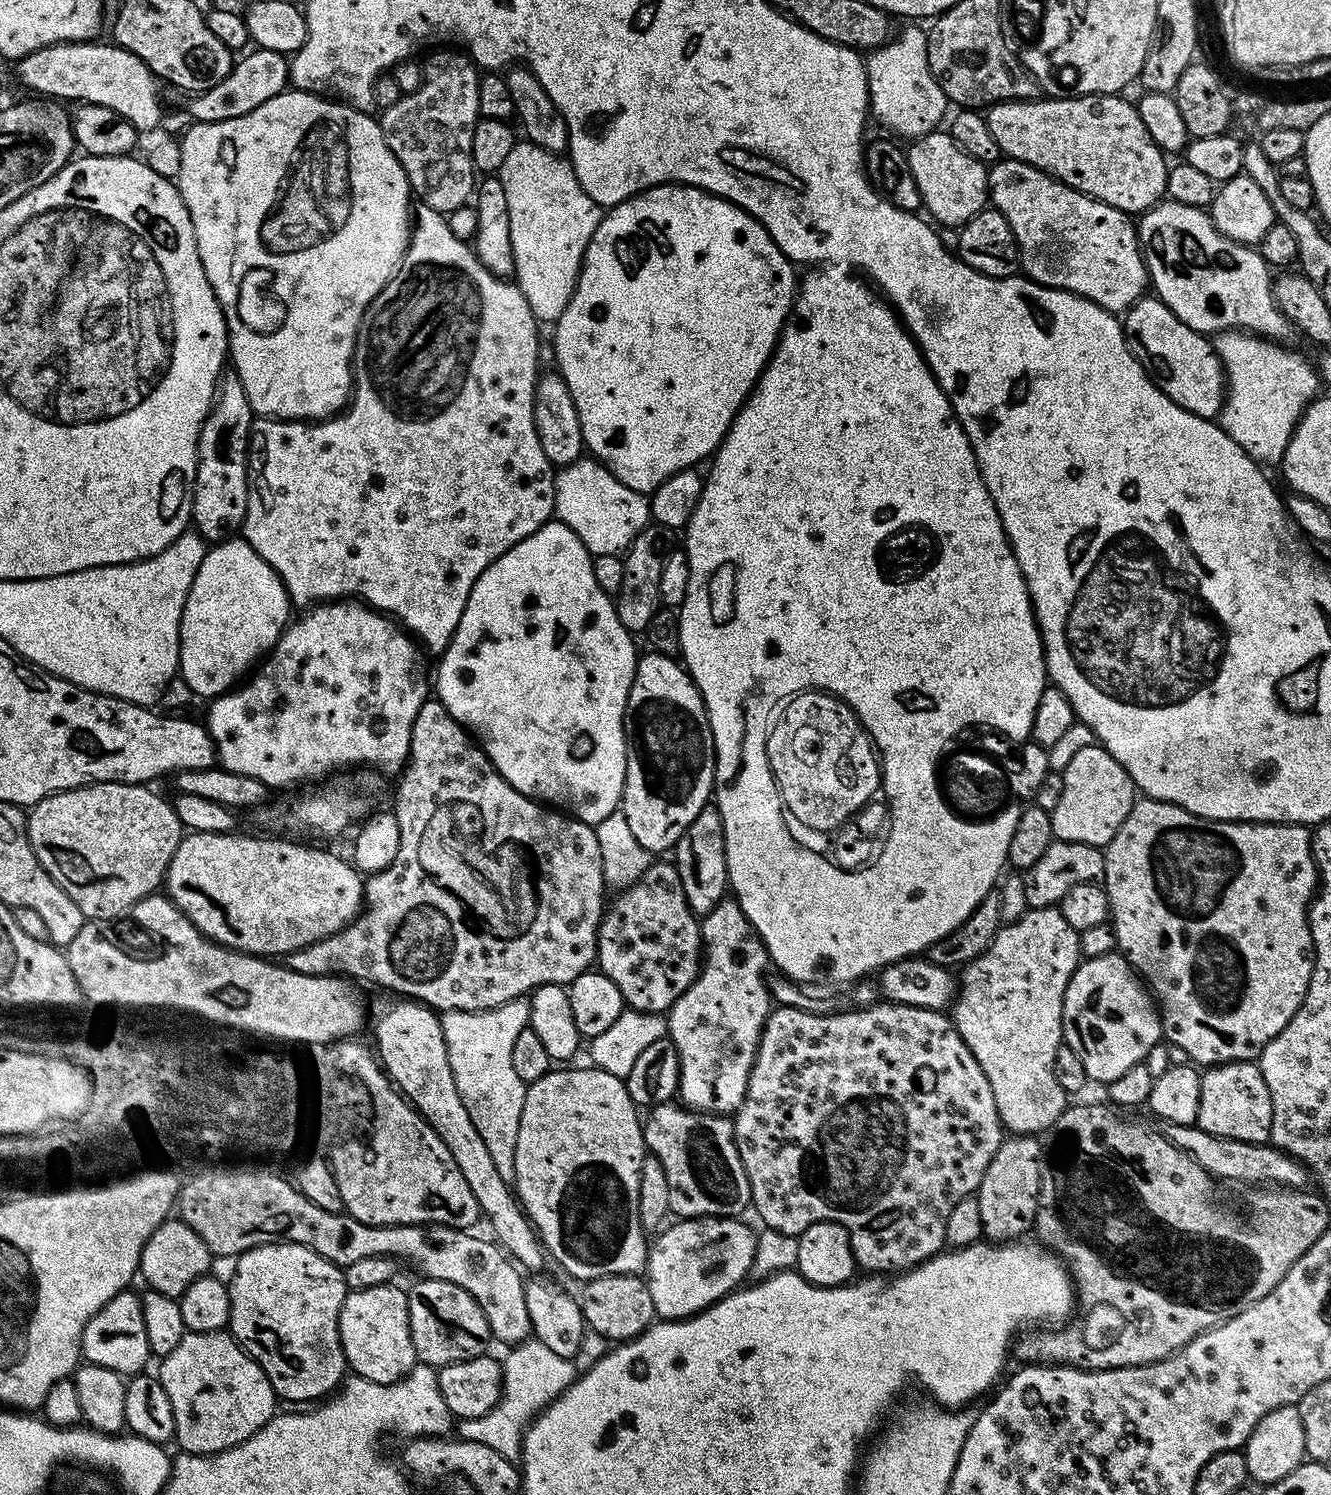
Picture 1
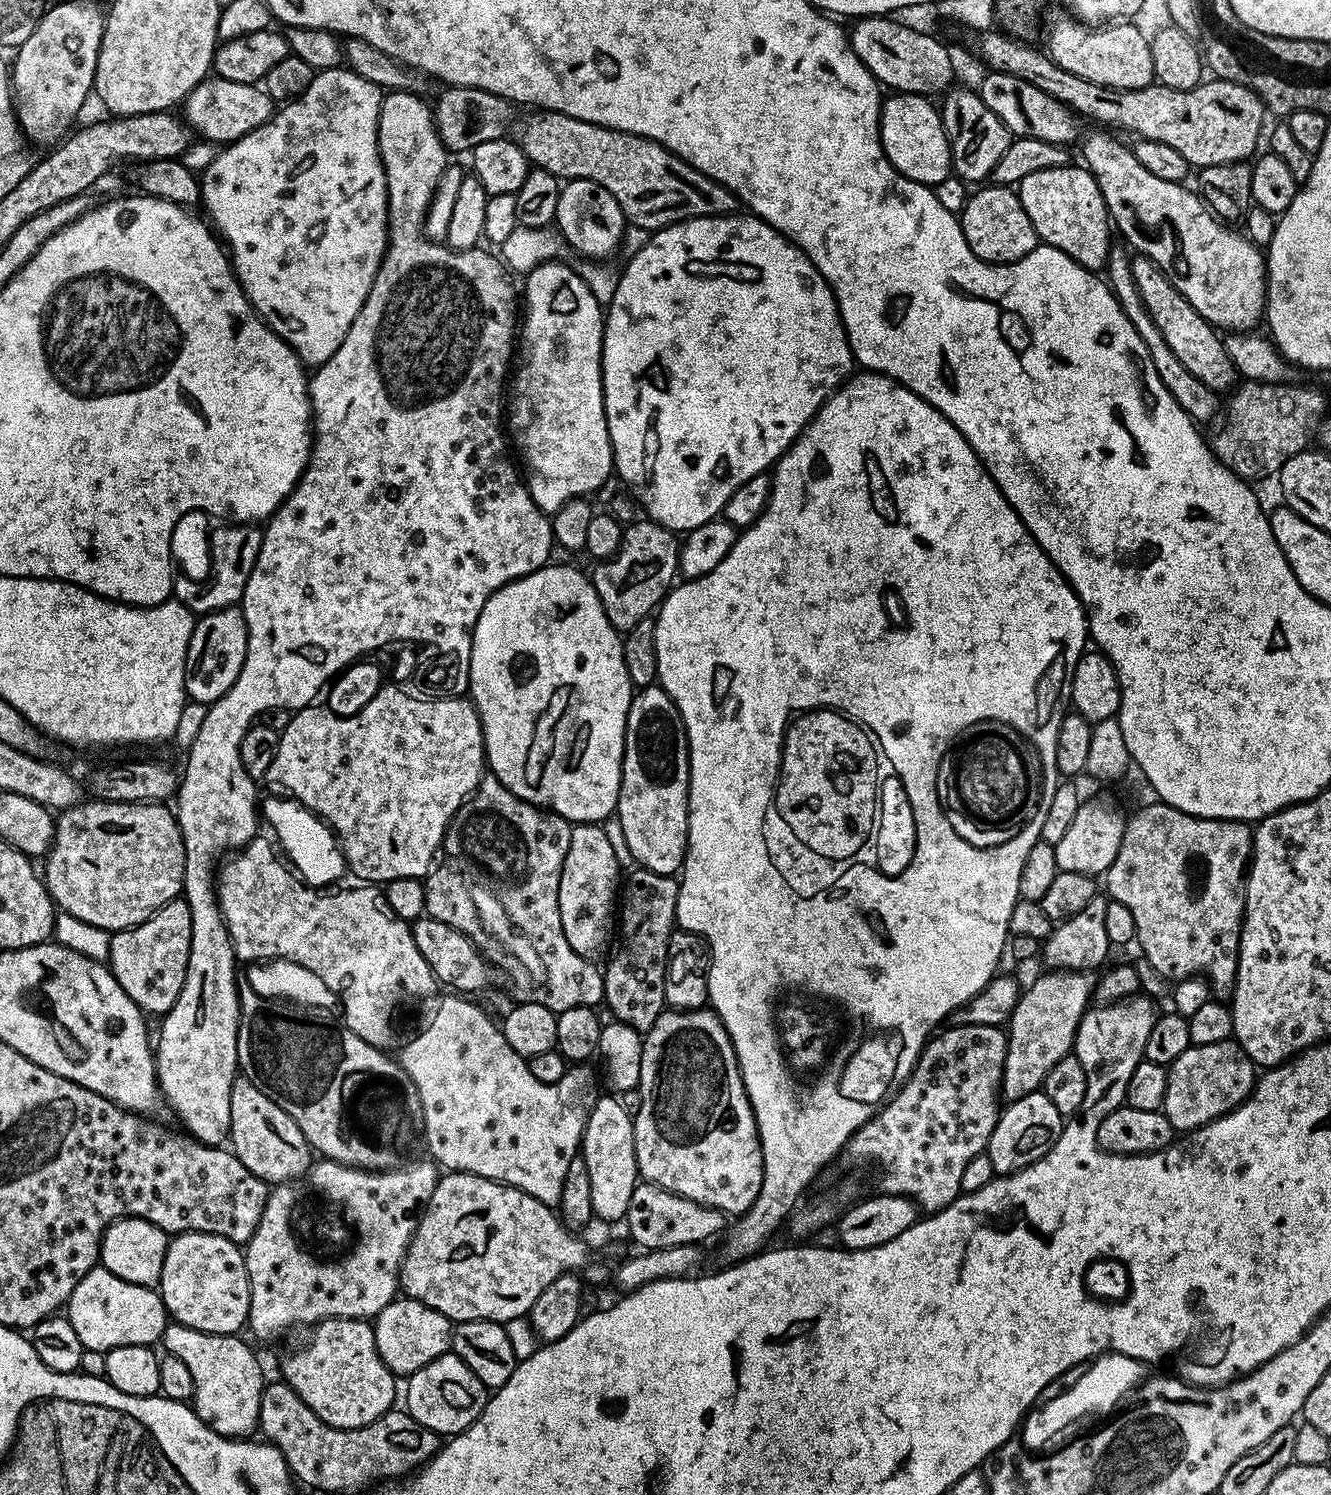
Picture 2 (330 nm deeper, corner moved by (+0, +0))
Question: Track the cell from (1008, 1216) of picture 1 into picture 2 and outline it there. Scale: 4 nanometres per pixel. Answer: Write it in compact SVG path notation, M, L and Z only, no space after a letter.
M1037 1090L1026 1094L1011 1101L1001 1111L994 1130L988 1136L986 1155L997 1174L1009 1176L1010 1173L1022 1170L1042 1159L1056 1145L1056 1139L1060 1137L1060 1131L1064 1129L1065 1123L1065 1117L1058 1114L1054 1102L1046 1098L1044 1091Z

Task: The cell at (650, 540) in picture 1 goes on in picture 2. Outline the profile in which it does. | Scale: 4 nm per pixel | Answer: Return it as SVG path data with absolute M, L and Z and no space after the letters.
M643 519L637 524L629 523L624 529L624 540L616 555L609 556L607 560L597 563L596 569L590 572L592 585L602 602L602 610L606 610L606 618L621 634L629 632L634 626L638 626L638 622L642 618L652 616L659 609L664 597L673 587L680 567L680 544L677 533L670 528L663 528L661 524L655 523L651 519Z

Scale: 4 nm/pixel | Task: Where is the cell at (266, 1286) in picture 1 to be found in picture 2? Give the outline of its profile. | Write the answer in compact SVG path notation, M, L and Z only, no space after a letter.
M334 1316L331 1320L319 1321L309 1332L312 1333L308 1336L308 1345L281 1362L283 1383L293 1388L296 1396L302 1398L302 1402L306 1402L306 1406L310 1406L310 1410L322 1418L322 1422L335 1428L361 1428L386 1415L395 1405L392 1403L396 1400L398 1380L378 1354L373 1325L364 1318Z

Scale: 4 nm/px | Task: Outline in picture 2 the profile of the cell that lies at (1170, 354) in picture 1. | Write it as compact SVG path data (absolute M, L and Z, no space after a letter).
M1137 255L1131 261L1131 268L1141 302L1146 306L1154 326L1166 340L1166 346L1170 346L1174 352L1174 358L1178 358L1178 362L1182 362L1182 366L1186 366L1186 370L1198 378L1198 382L1213 392L1227 393L1237 383L1238 373L1224 349L1221 333L1204 320L1202 314L1194 310L1194 306L1190 306L1188 299L1168 281L1168 277L1154 261L1147 256Z

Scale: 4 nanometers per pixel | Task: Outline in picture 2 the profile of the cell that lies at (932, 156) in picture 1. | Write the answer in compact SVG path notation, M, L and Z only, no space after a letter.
M892 94L883 101L880 109L880 145L884 147L884 156L896 170L907 180L919 184L935 186L942 183L952 172L952 146L946 131L945 121L936 113L931 99L926 96L909 96L907 94Z

